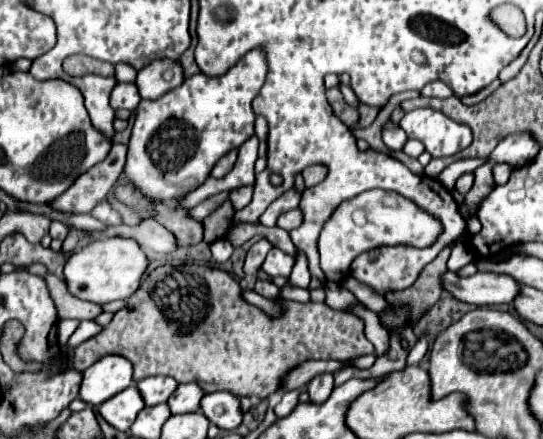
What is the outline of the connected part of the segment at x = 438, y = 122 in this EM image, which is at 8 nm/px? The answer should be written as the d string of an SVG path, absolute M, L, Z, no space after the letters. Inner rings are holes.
M434 108L406 112L400 126L408 138L420 140L434 158L452 156L472 142L472 130L466 124L458 124Z

